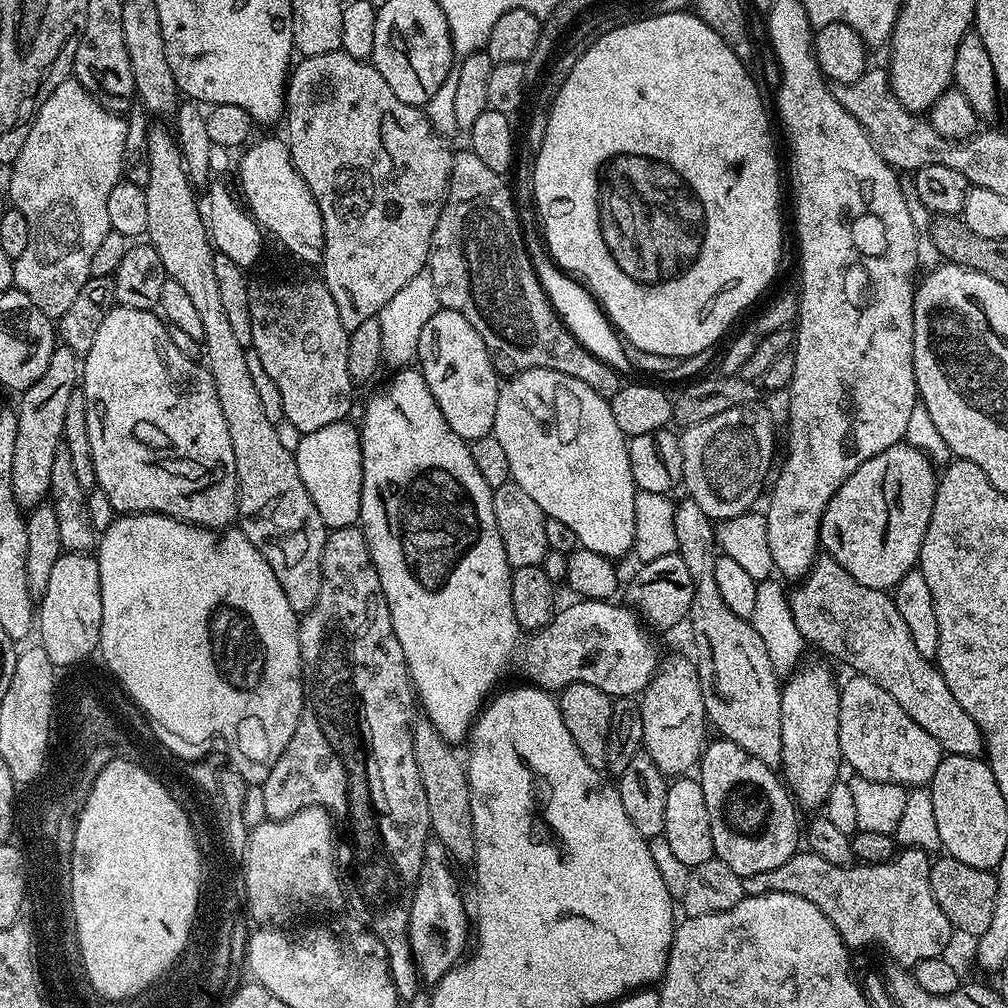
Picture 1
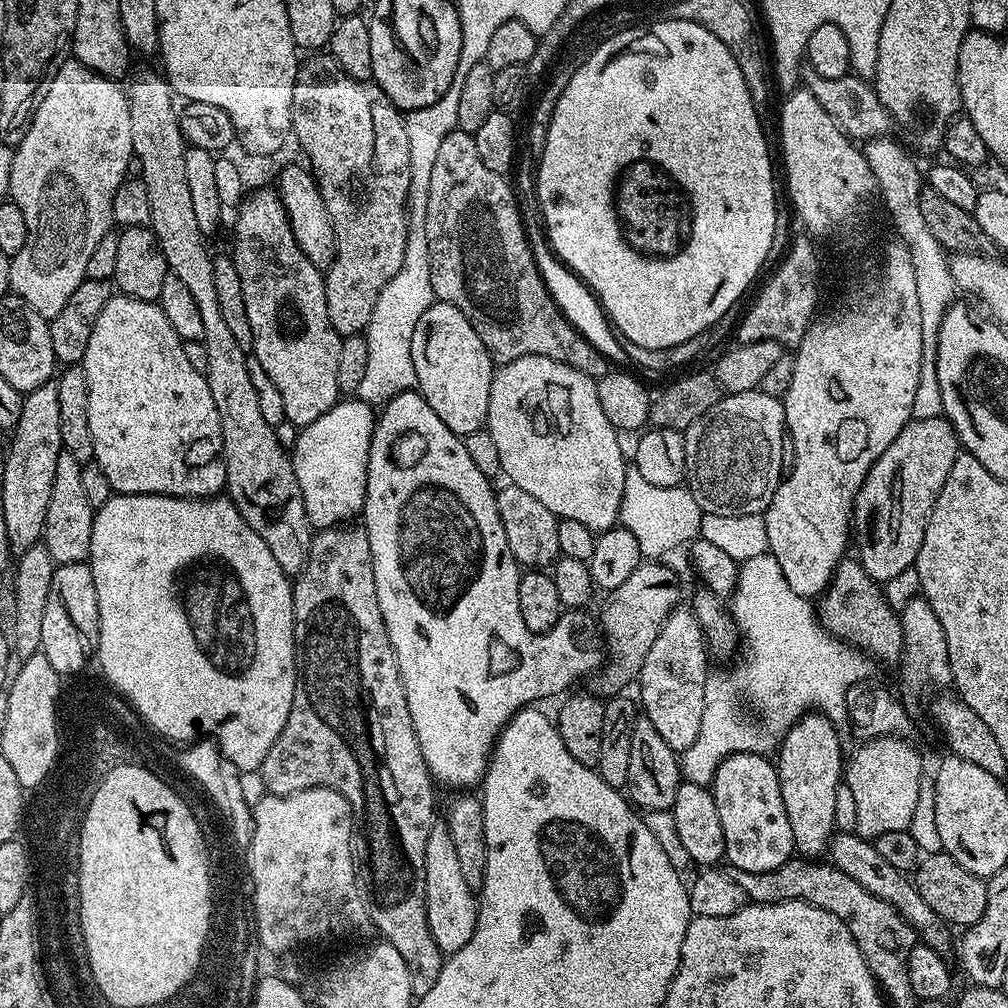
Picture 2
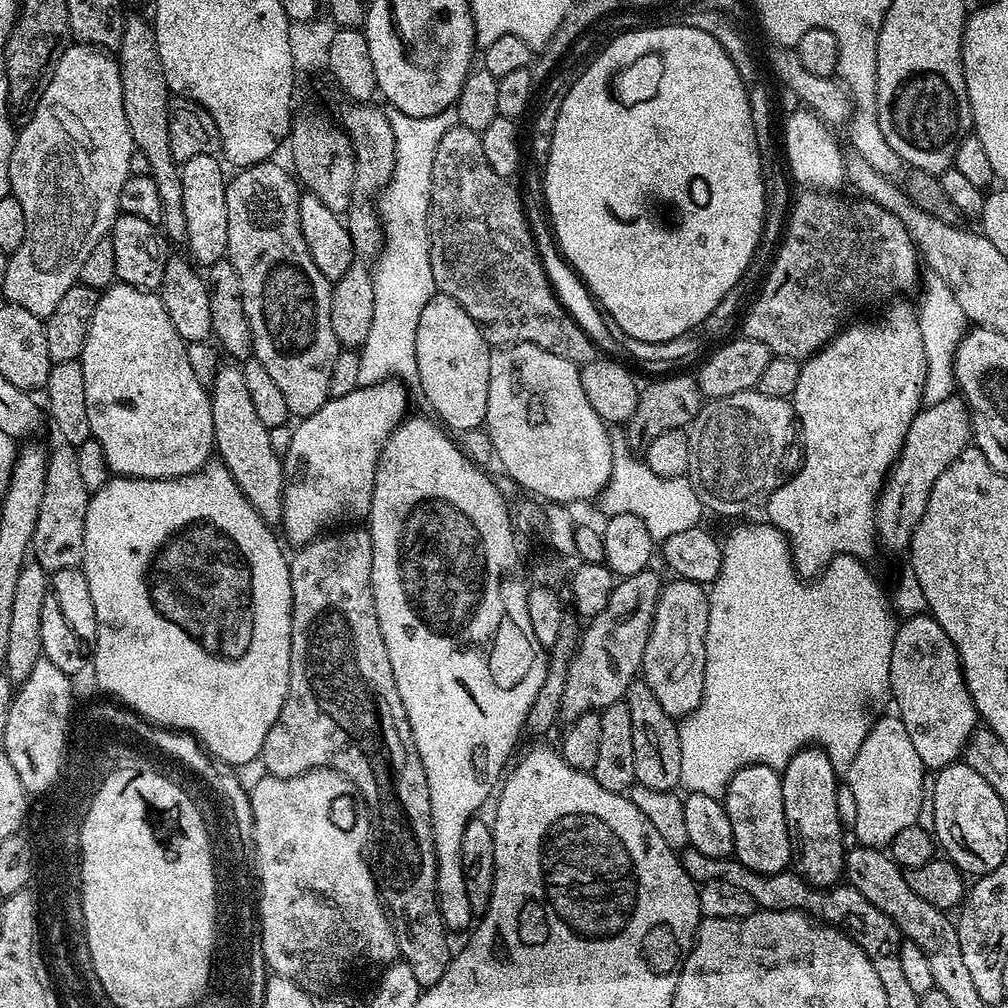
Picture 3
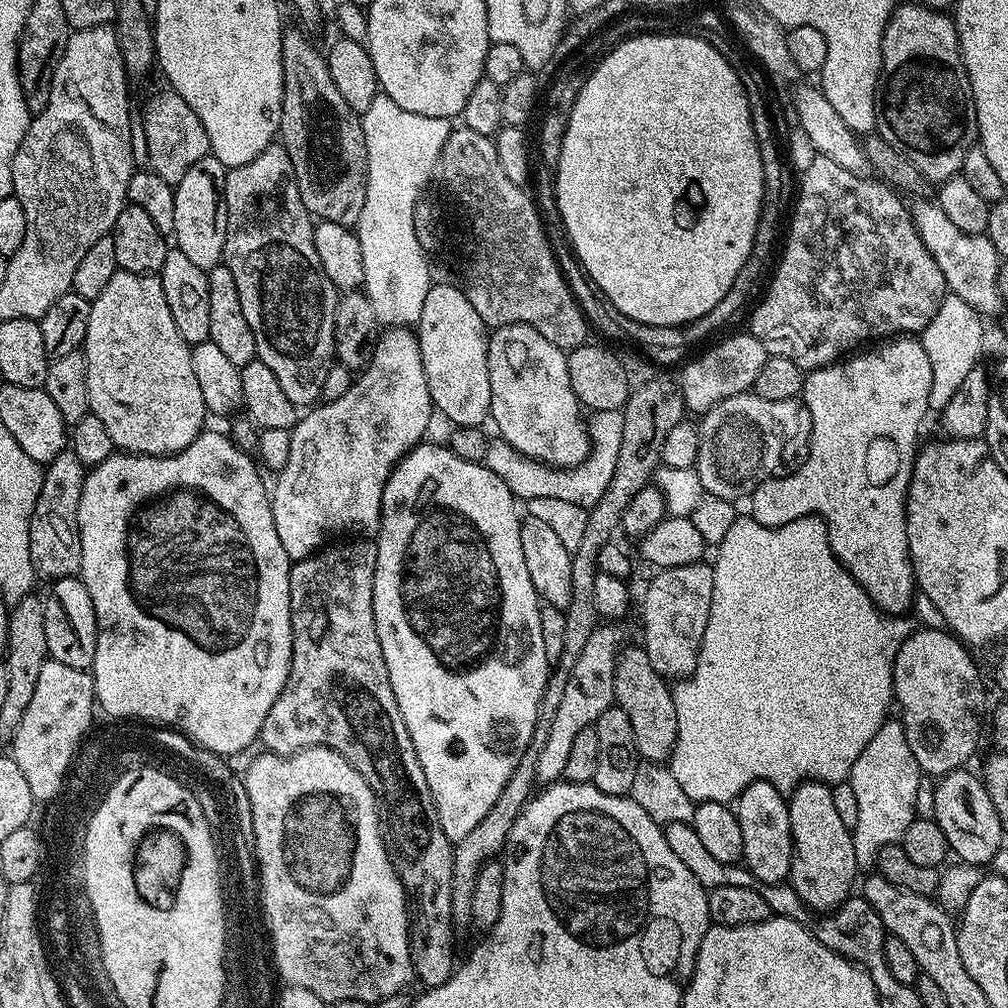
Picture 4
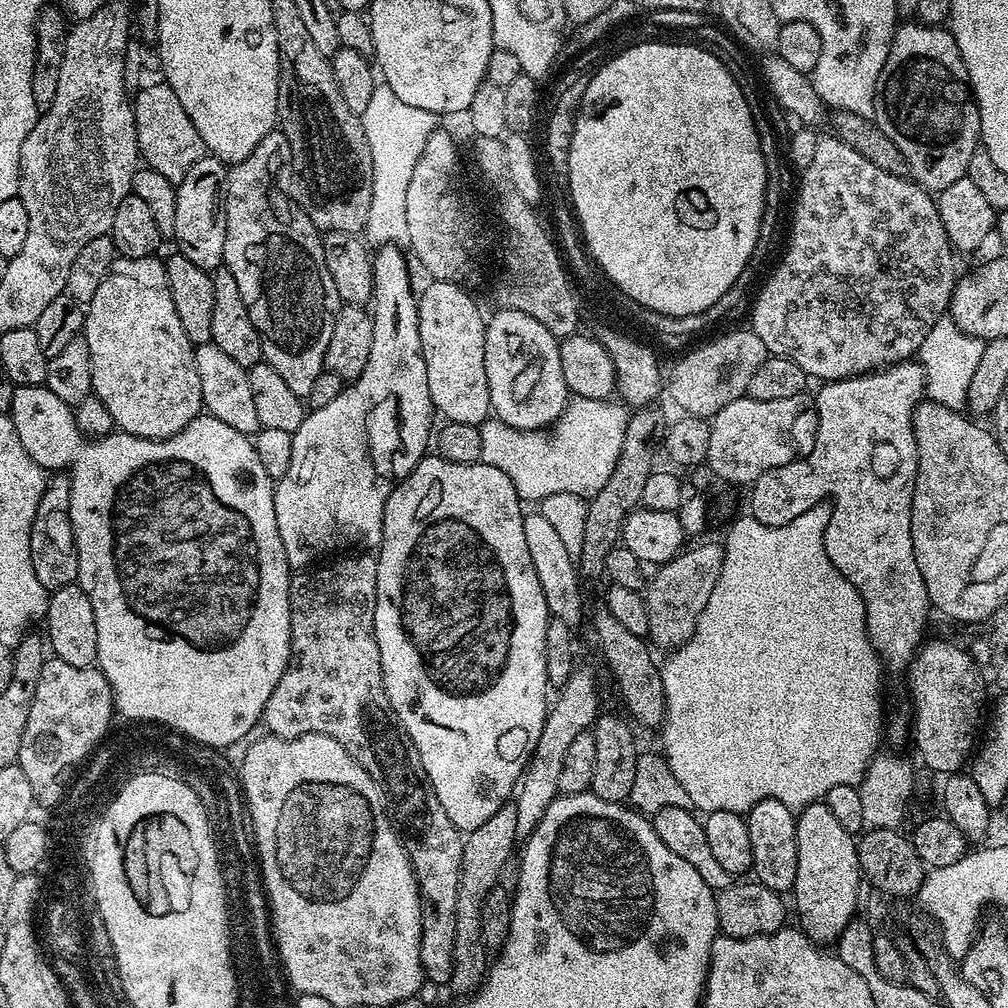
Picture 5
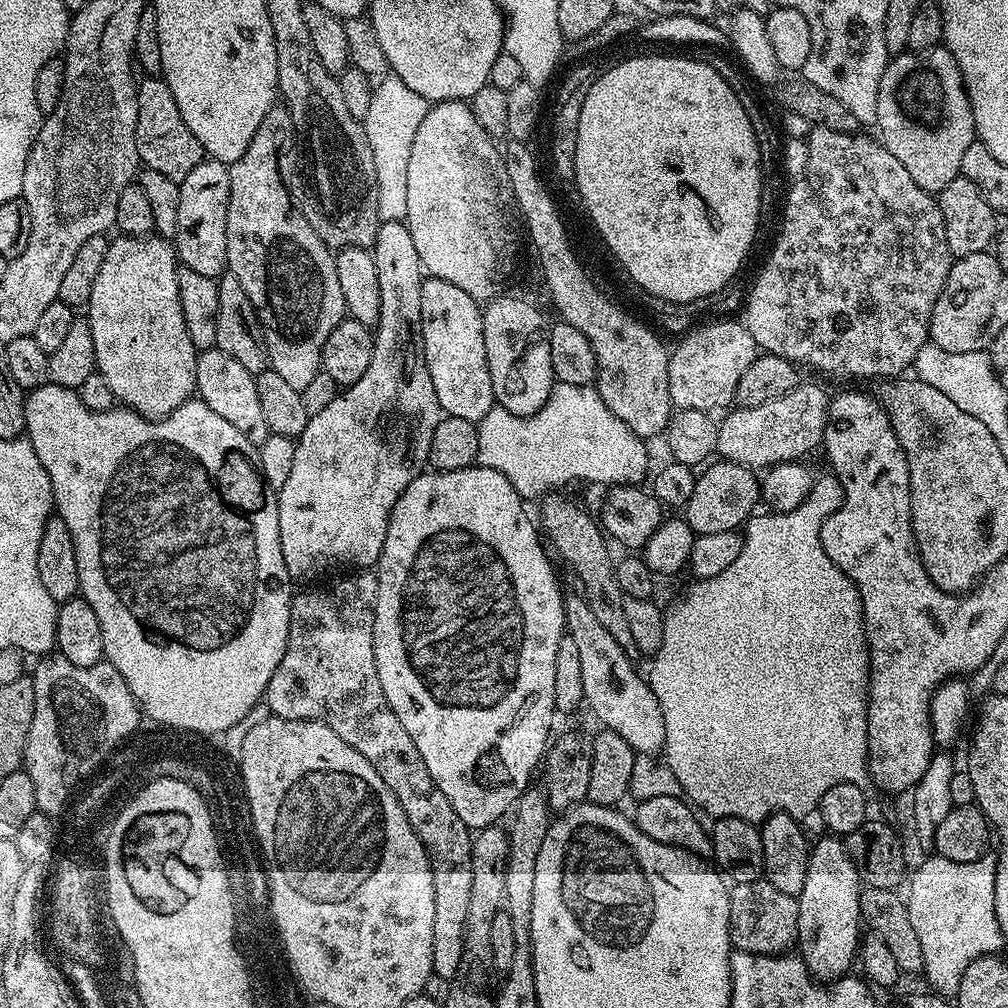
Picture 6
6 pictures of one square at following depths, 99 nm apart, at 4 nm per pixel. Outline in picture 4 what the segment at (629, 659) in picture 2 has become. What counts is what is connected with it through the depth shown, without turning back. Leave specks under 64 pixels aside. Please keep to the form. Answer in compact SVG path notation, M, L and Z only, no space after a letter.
M601 623L590 634L582 654L578 654L578 662L574 662L574 670L570 670L570 678L566 682L566 690L562 694L562 702L558 702L558 710L554 710L554 722L550 722L550 734L546 734L546 742L542 742L542 751L536 759L536 781L540 786L555 784L563 777L566 770L566 757L574 743L574 737L582 730L593 727L596 719L608 708L613 707L614 670L616 657L621 651L619 627L611 623Z

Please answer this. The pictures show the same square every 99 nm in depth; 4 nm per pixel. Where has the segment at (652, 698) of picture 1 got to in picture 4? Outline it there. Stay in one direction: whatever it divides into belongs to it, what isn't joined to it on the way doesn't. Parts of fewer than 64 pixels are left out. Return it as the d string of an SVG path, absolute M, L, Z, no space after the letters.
M708 562L662 568L644 592L644 640L650 666L665 678L687 678L698 662L715 588L715 570Z

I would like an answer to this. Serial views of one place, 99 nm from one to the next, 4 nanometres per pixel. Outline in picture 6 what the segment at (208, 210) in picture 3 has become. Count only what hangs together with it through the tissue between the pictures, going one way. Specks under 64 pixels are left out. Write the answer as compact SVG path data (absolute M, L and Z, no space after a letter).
M205 158L201 164L194 166L184 180L179 181L178 194L178 230L174 237L174 247L179 263L183 267L196 271L197 274L206 274L213 278L224 275L228 267L226 258L226 210L230 202L230 174L228 165L221 160Z

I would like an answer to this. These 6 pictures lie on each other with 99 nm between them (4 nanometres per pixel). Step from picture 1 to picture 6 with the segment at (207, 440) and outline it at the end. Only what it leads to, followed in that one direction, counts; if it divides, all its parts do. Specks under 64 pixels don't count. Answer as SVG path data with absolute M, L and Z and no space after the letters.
M123 234L117 235L117 240L113 239L109 243L108 249L106 250L106 259L102 261L102 270L98 270L98 279L94 281L94 291L90 294L86 305L86 319L88 325L90 326L90 334L94 334L94 354L96 355L96 371L102 374L102 378L106 378L106 382L110 386L113 397L123 407L131 408L133 412L139 413L140 416L145 416L147 420L163 420L165 416L169 416L174 410L178 410L178 406L182 406L190 399L193 399L194 393L196 391L196 358L197 351L194 346L194 342L190 342L190 334L186 334L186 318L182 318L182 302L178 298L178 274L176 273L178 267L178 257L176 254L176 249L174 247L173 241L171 239L165 238L159 234L149 234L147 236L126 236Z

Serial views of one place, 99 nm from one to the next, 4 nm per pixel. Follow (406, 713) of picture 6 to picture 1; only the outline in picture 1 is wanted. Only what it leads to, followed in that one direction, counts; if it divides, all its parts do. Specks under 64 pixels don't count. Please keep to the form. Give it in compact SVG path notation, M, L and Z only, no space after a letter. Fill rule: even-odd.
M409 366L391 373L392 381L364 408L364 425L359 425L360 449L362 450L362 490L360 491L359 527L364 530L364 537L370 550L372 564L378 570L378 582L382 582L384 597L390 610L390 618L394 622L394 634L398 634L398 642L402 642L402 654L406 654L408 677L412 680L415 699L424 707L427 723L432 724L444 741L457 742L469 735L477 716L485 707L486 701L497 691L496 683L503 676L517 672L525 676L529 685L545 690L559 690L571 684L589 684L598 686L608 696L635 697L647 688L653 672L658 667L657 657L652 657L652 648L644 637L645 629L631 607L619 608L616 602L607 600L577 599L577 604L569 608L561 607L556 617L537 632L526 632L518 626L514 618L514 602L510 602L510 578L512 565L506 558L506 550L502 546L502 538L498 534L498 522L494 522L494 506L492 505L492 489L486 486L482 474L478 474L478 466L474 466L474 458L470 458L469 441L462 439L442 418L442 410L438 410L438 402L424 381L424 373ZM430 838L424 847L422 870L416 883L416 893L410 906L408 937L410 950L420 972L421 981L436 985L451 968L461 963L464 947L470 944L470 912L464 909L456 876L452 873L453 861L442 841Z

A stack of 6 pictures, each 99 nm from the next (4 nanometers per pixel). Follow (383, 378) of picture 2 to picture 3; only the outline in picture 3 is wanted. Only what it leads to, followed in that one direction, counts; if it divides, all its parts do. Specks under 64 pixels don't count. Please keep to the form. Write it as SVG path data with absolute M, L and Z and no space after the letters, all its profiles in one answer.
M392 110L388 112L388 121L390 130L394 130L396 165L392 168L392 179L378 196L385 245L371 269L374 322L370 322L370 334L363 348L359 349L358 382L362 388L369 388L384 380L399 380L405 386L419 385L416 357L418 318L422 318L426 302L437 295L434 274L430 270L428 241L434 150L438 150L442 134L458 124L456 113L452 110L439 112L437 116L411 116Z

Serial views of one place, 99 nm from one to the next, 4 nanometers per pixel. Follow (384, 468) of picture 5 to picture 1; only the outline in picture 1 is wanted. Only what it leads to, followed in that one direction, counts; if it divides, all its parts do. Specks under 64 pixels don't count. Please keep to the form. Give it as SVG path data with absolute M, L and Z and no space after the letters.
M341 422L305 432L294 455L302 486L306 486L306 494L310 494L314 506L318 506L324 525L330 530L353 527L360 518L362 490L362 450L357 425Z

